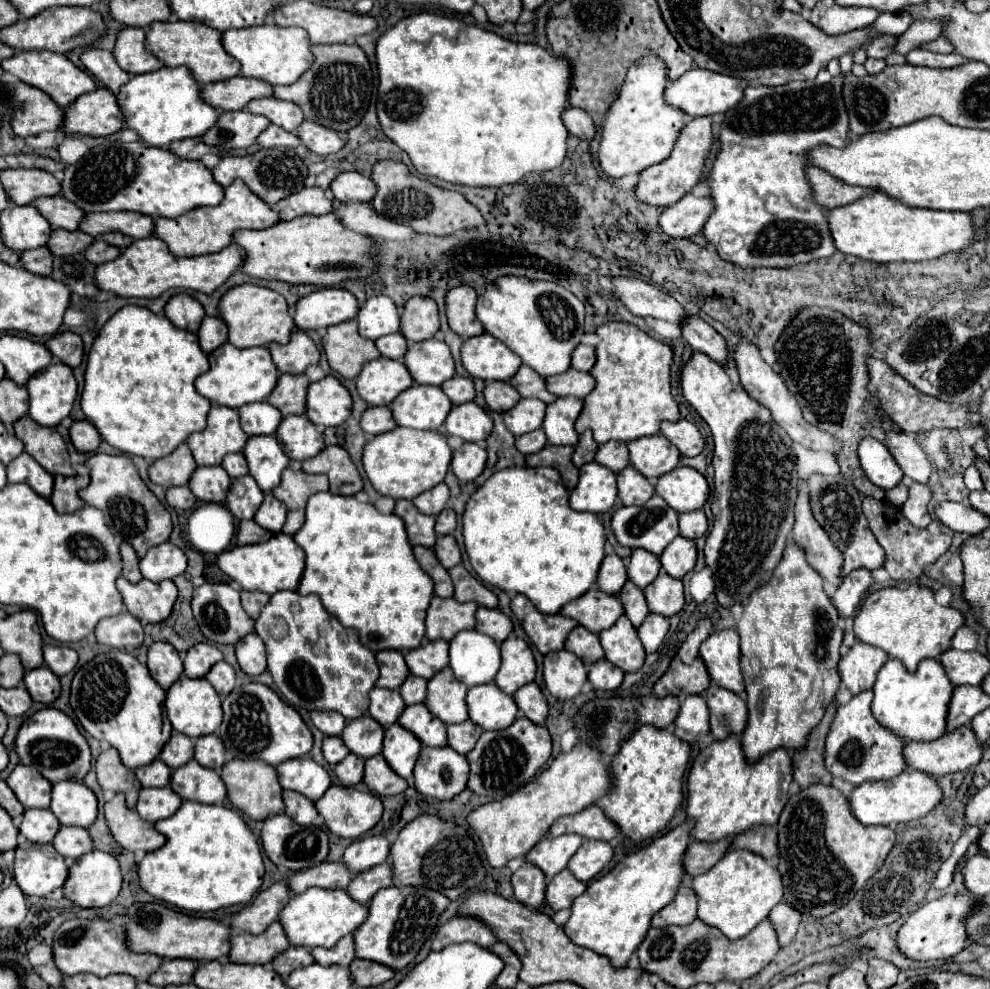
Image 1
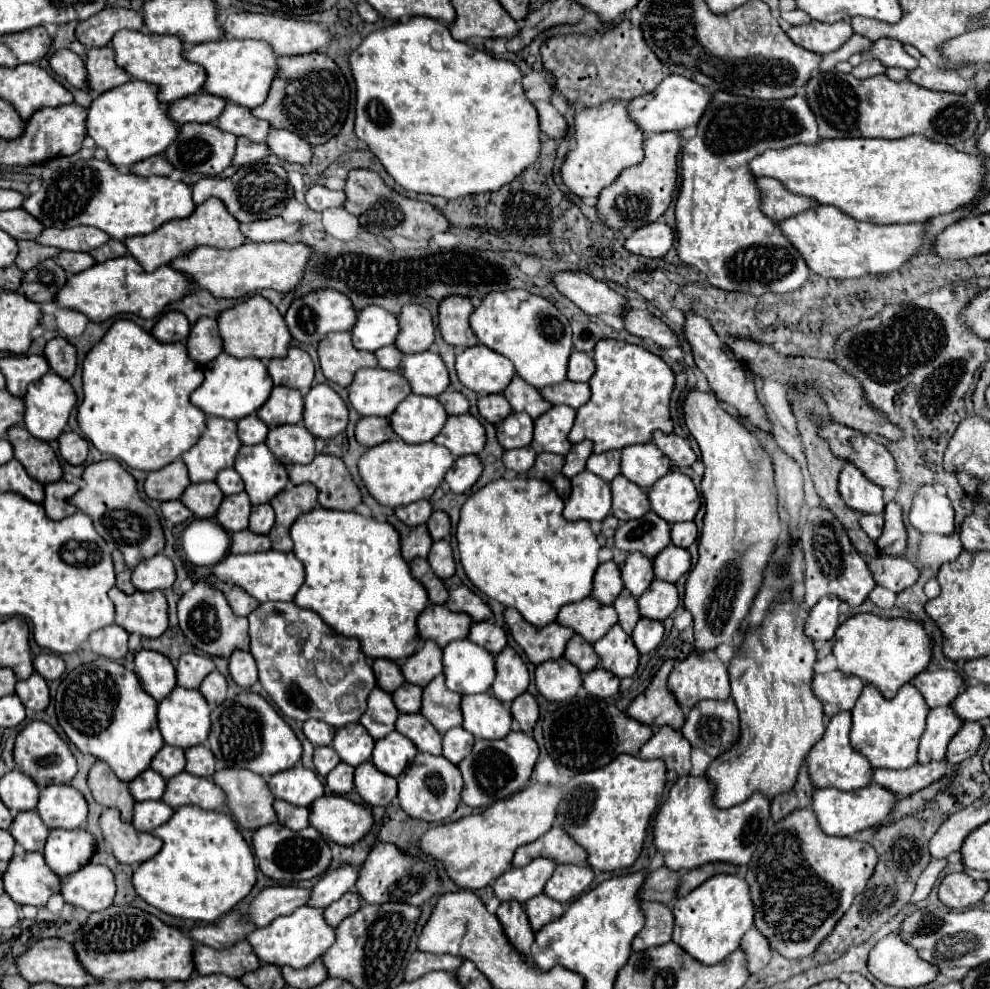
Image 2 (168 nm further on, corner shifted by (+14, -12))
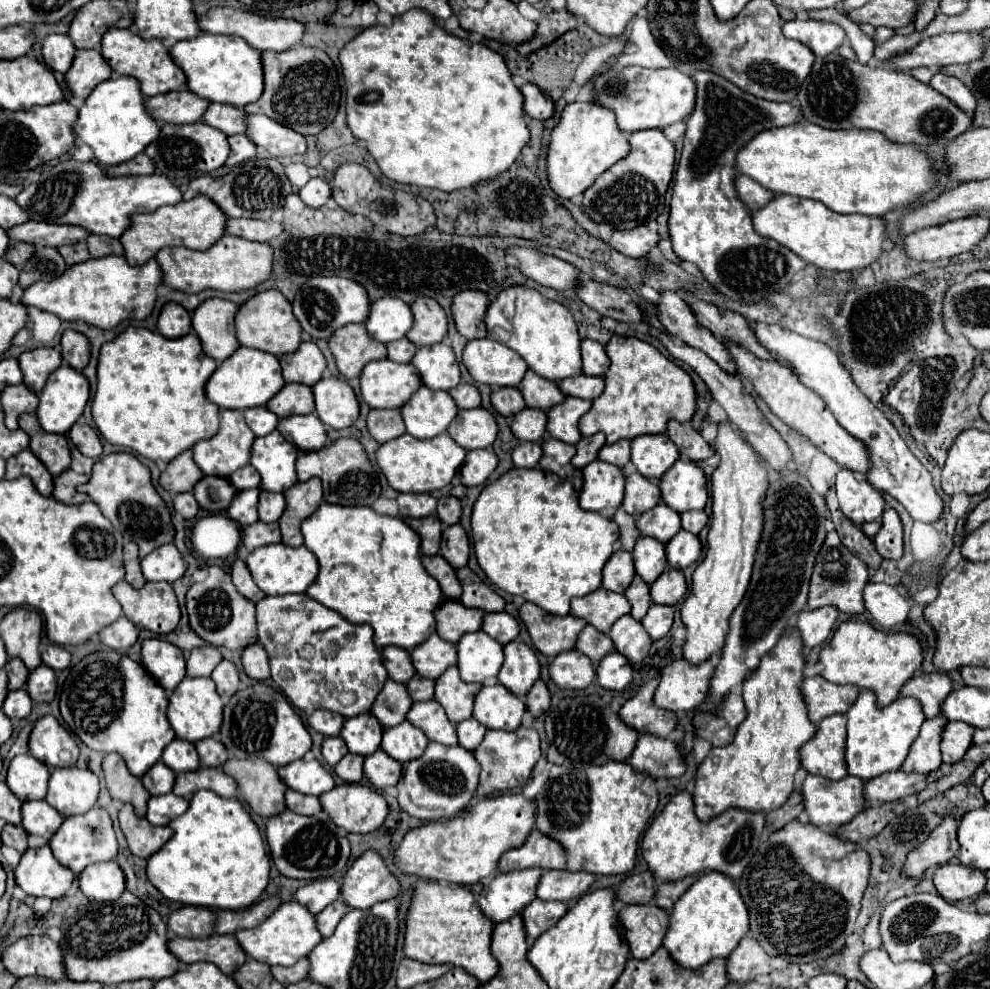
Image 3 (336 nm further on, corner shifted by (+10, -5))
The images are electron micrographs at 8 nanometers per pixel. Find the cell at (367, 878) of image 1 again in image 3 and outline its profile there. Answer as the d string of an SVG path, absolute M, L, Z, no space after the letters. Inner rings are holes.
M336 899L326 909L322 909L322 913L316 915L316 925L318 925L318 931L322 933L322 937L330 937L334 933L338 921L346 915L346 911L348 911L348 907L342 903L342 899Z

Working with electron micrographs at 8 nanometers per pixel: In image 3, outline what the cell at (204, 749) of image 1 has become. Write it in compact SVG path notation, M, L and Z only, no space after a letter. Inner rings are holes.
M210 737L210 739L202 739L196 743L198 755L200 755L200 765L202 767L222 767L228 759L226 747L222 745L222 741Z

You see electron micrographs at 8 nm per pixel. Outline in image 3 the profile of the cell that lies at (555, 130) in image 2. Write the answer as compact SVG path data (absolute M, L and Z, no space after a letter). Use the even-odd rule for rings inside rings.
M526 83L526 85L520 87L520 93L522 93L522 97L524 97L524 113L526 113L528 117L540 119L540 121L552 117L552 111L554 111L552 107L554 107L554 103L552 103L552 99L550 99L546 93L542 93L536 85Z

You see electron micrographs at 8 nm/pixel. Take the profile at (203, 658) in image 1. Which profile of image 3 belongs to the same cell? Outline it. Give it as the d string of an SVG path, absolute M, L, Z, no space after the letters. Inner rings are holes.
M198 647L186 659L186 673L190 677L210 677L214 667L222 661L222 653L216 647Z

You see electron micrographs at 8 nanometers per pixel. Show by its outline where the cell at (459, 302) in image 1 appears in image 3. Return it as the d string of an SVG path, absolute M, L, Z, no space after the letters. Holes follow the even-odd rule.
M462 291L452 301L452 315L456 329L466 339L480 339L486 337L486 309L490 299L486 293L478 291Z

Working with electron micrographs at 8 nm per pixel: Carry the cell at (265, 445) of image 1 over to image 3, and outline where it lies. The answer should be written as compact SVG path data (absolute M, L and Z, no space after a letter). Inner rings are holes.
M278 431L274 433L268 433L266 437L256 437L254 441L254 447L252 447L252 459L250 459L250 465L256 467L256 471L260 473L262 477L262 485L260 489L264 491L274 491L274 493L282 493L286 489L290 489L290 485L294 485L298 481L296 477L296 447L290 445Z

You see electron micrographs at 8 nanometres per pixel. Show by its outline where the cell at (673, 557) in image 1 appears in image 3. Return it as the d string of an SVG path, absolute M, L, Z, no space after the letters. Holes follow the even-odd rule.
M680 529L664 547L666 547L668 565L674 569L686 569L702 553L702 543L700 543L698 535L686 533L684 529Z

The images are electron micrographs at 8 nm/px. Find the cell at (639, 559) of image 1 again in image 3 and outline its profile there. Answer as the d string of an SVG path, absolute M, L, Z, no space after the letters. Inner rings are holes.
M640 537L636 541L632 555L634 555L636 573L646 583L654 583L668 565L666 555L664 555L664 545L660 541L654 541L654 537Z

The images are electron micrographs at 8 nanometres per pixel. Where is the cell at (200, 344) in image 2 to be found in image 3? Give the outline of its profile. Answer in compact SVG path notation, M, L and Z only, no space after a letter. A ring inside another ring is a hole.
M206 299L200 303L192 315L192 329L200 337L204 353L214 361L222 363L238 347L238 337L234 329L234 317L240 305L226 299Z

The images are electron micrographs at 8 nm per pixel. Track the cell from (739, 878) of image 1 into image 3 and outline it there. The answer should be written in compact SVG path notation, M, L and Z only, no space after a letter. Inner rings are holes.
M704 873L676 901L662 947L668 949L670 957L684 969L698 969L710 959L726 959L746 933L748 911L732 879L724 873Z

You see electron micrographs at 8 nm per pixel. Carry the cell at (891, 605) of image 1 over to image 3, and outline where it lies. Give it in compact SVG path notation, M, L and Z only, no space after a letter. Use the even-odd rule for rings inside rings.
M844 621L820 651L818 663L822 665L820 675L826 681L874 691L878 707L886 707L898 697L900 687L920 669L922 647L914 635L880 631L866 621Z

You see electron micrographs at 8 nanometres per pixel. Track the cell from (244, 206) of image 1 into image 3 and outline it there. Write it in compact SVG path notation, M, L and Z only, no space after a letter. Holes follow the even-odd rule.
M194 197L190 201L180 201L172 207L160 207L154 213L140 213L130 219L130 229L120 237L120 243L124 245L124 257L130 261L130 265L144 265L150 257L156 255L162 247L174 247L182 245L188 249L208 249L212 247L222 235L224 235L224 223L226 215L212 205L206 197Z

